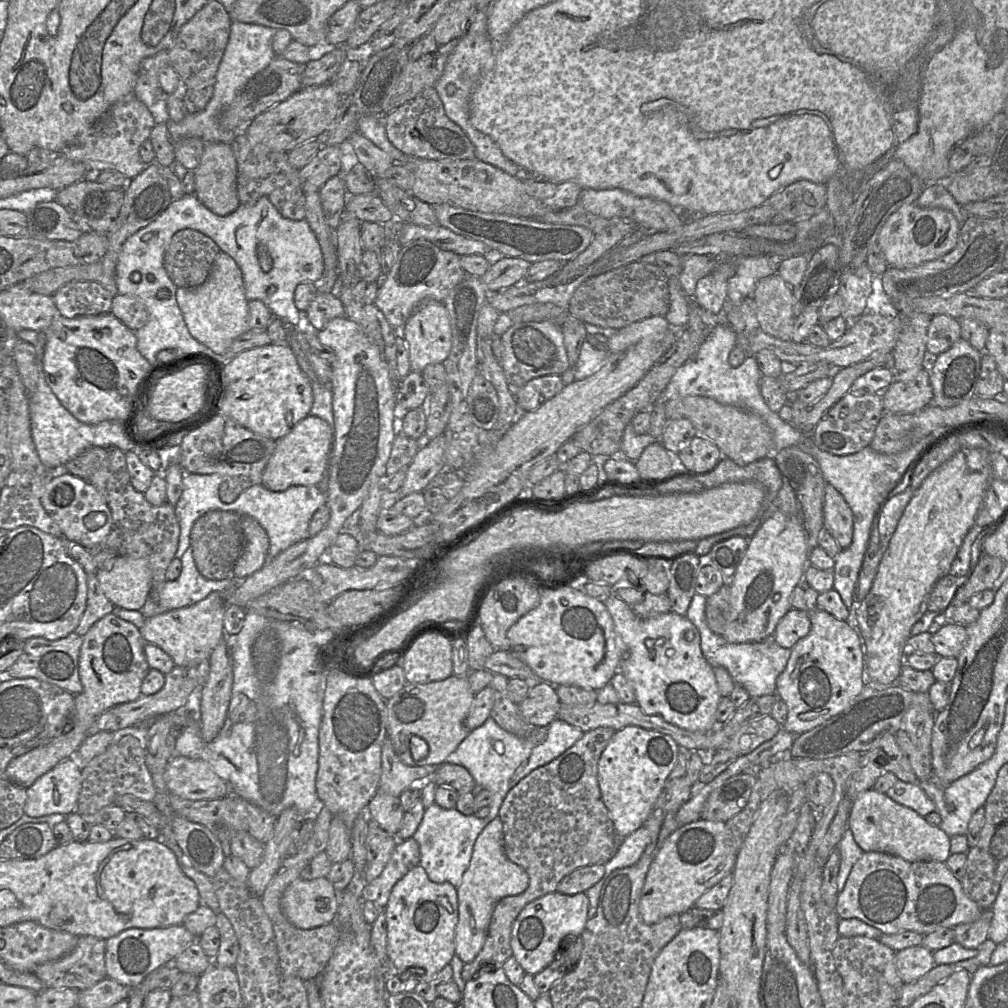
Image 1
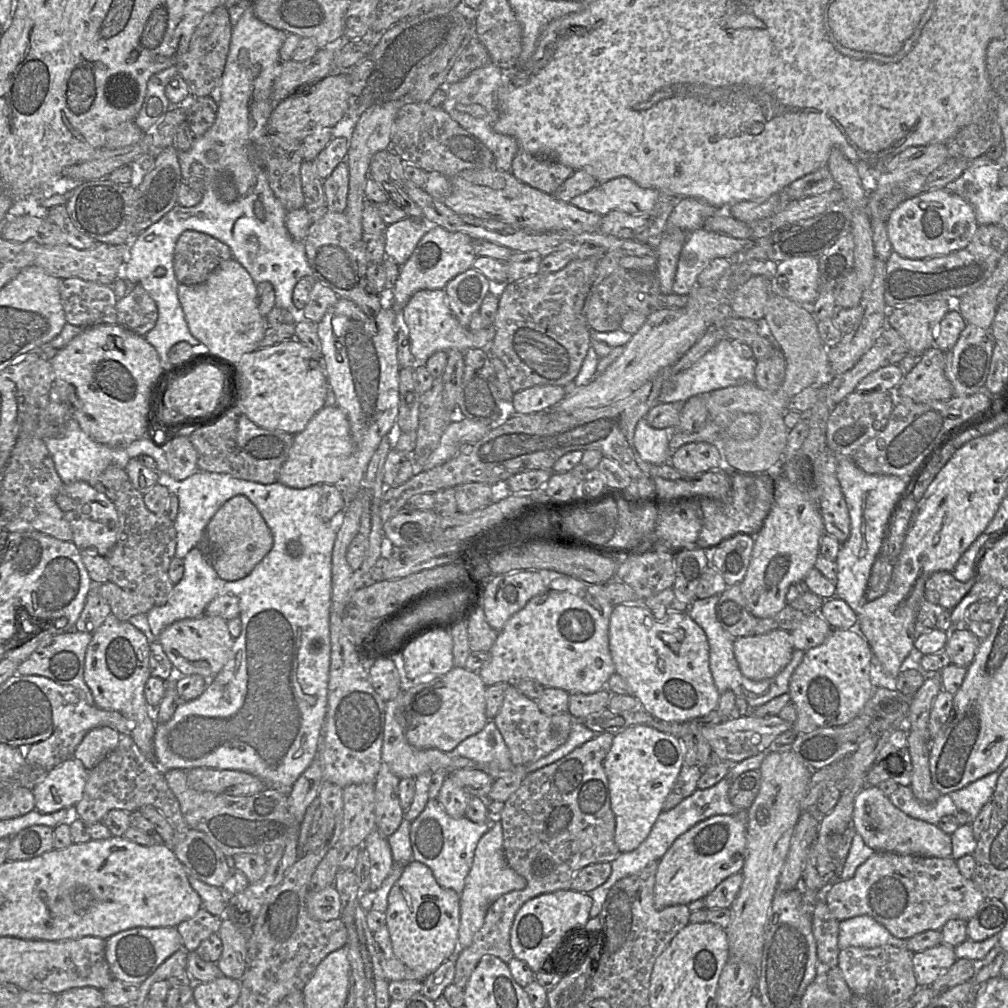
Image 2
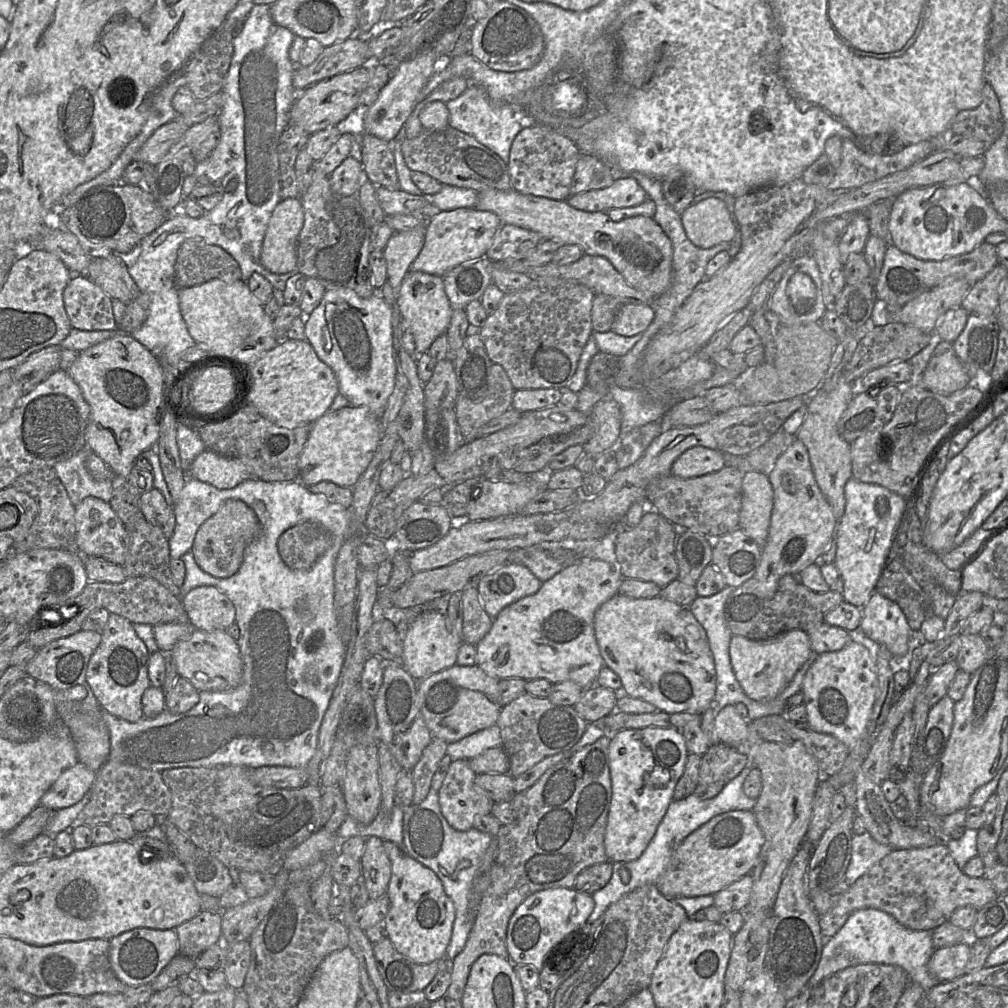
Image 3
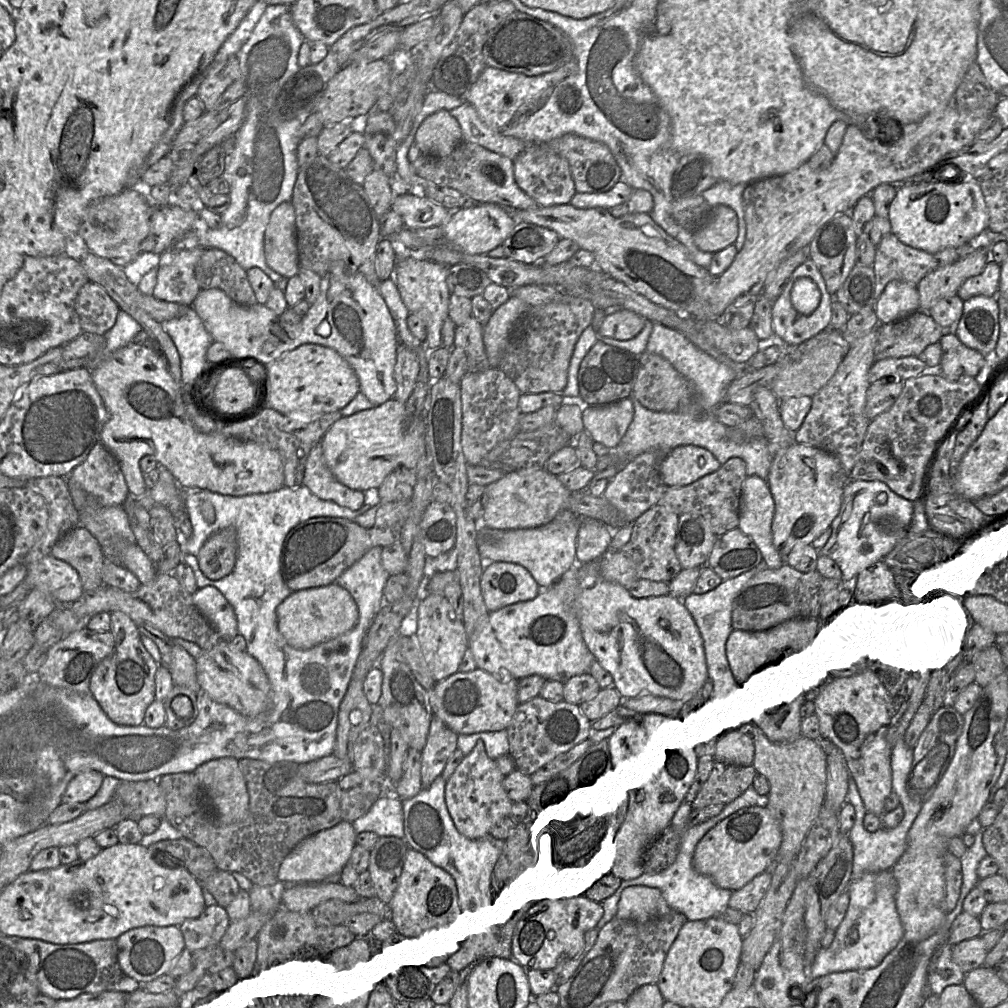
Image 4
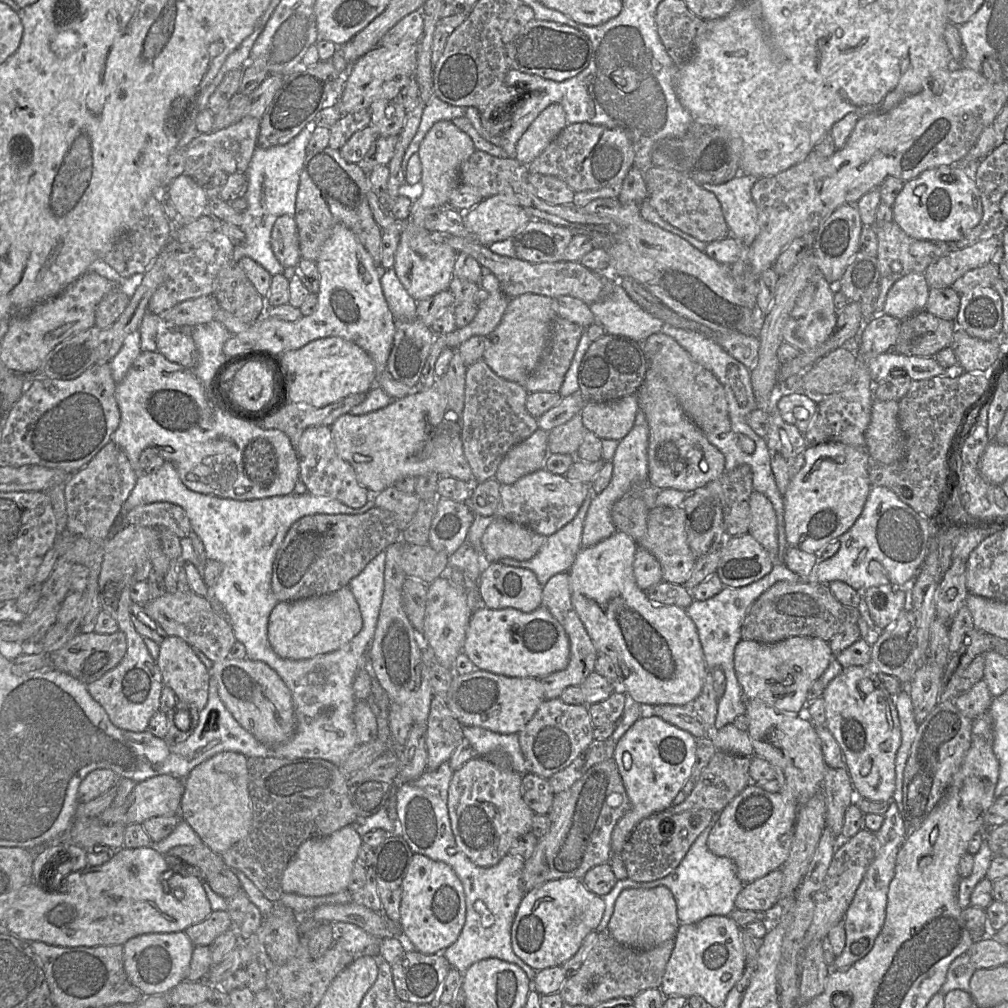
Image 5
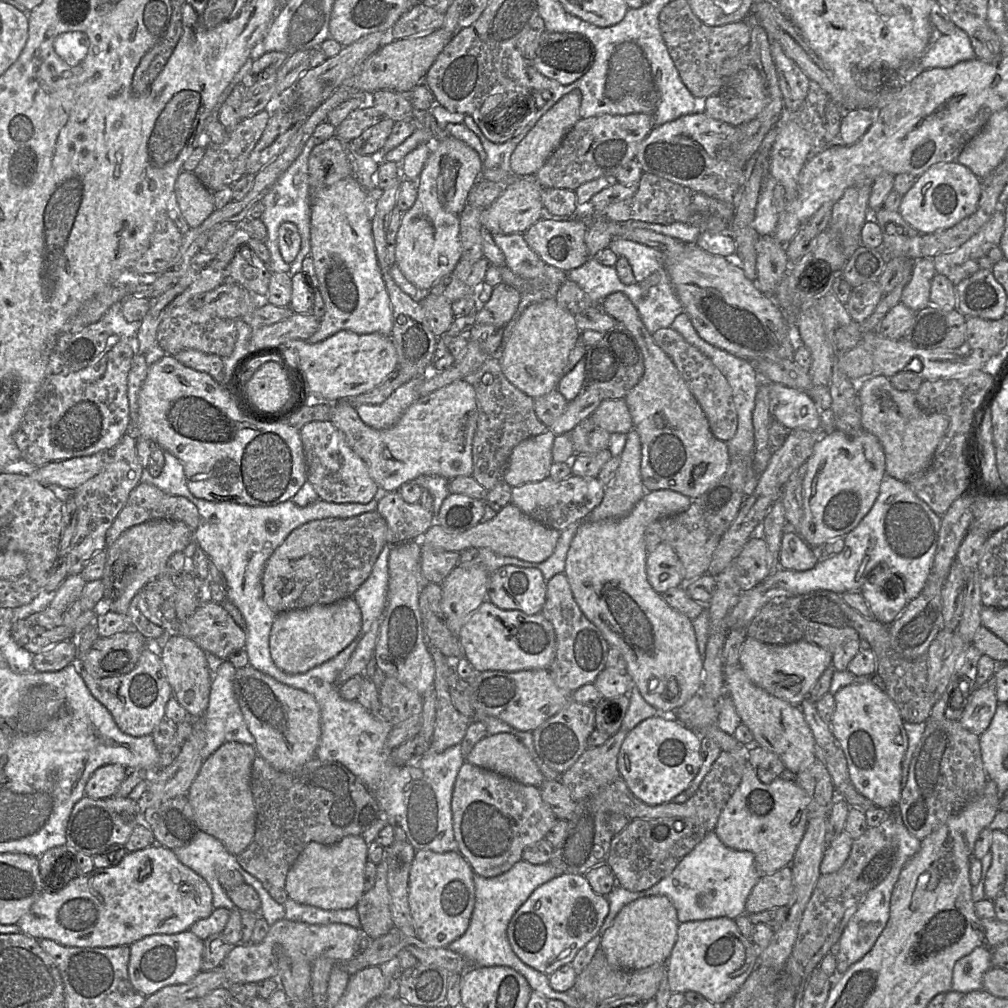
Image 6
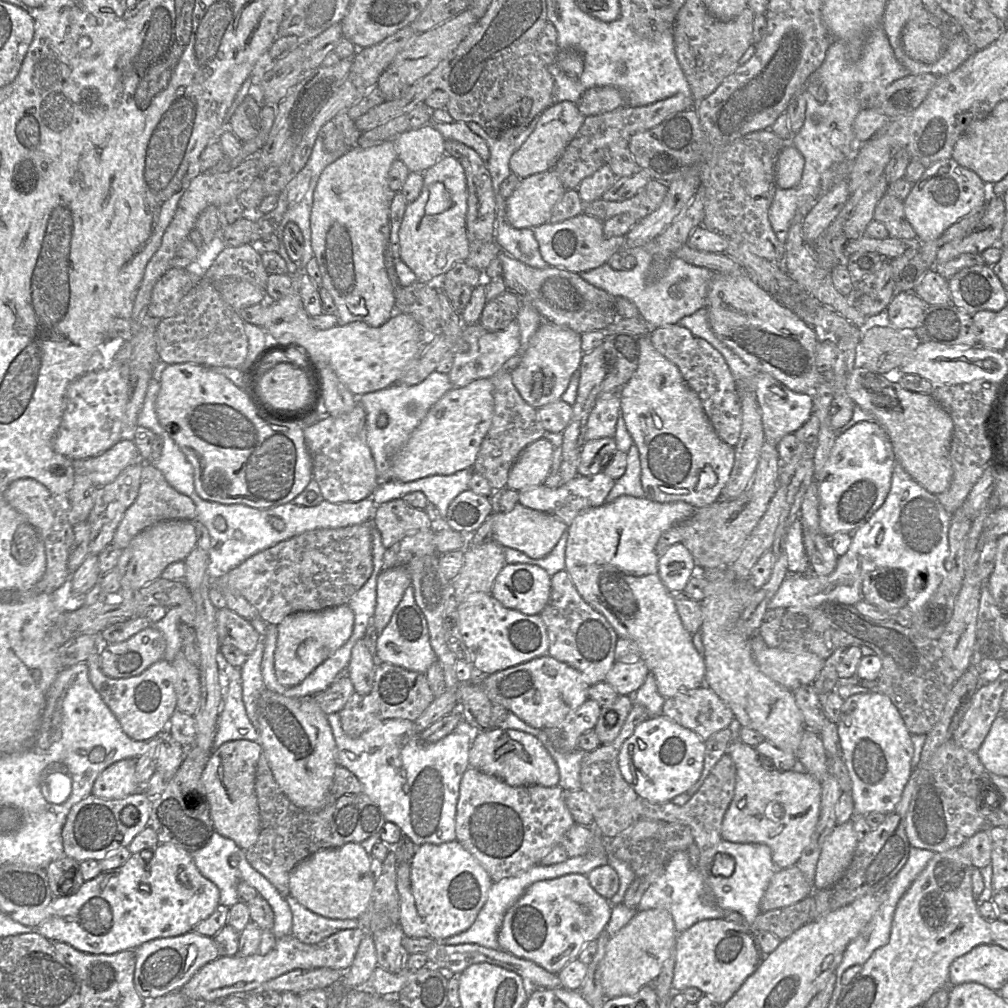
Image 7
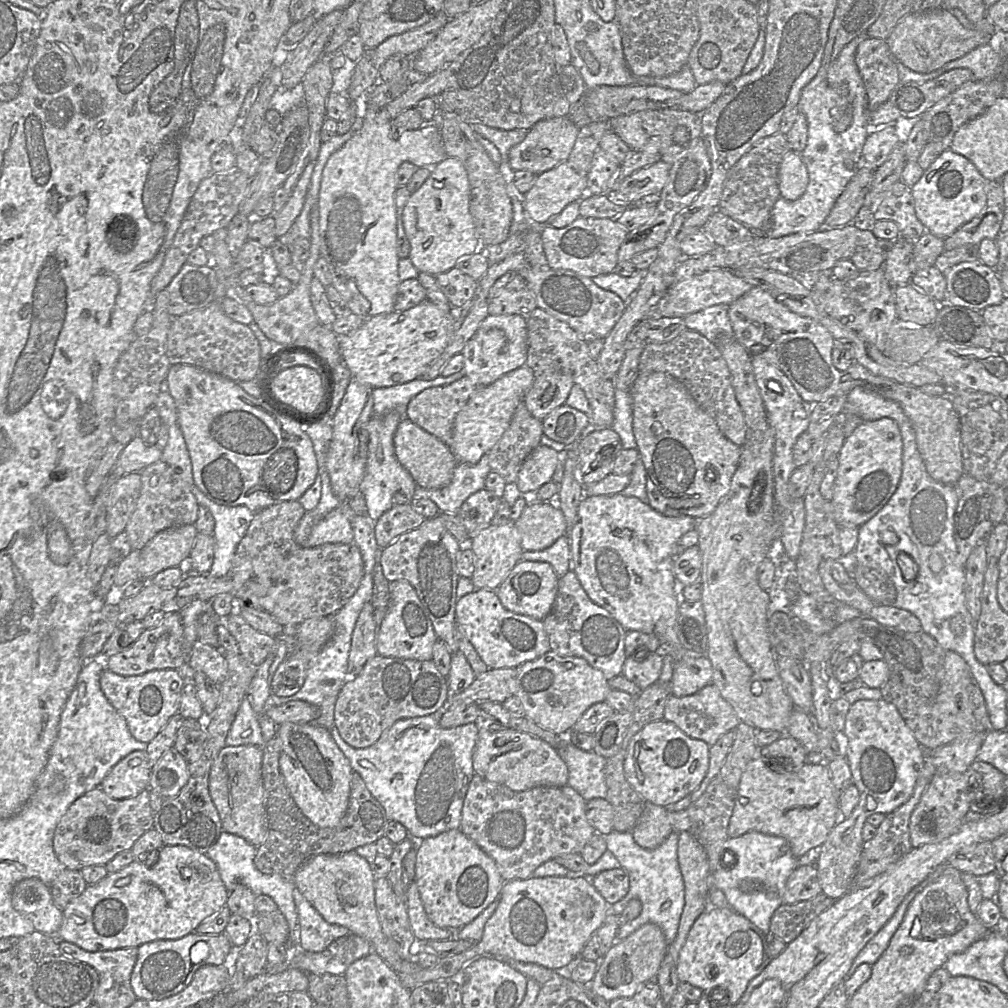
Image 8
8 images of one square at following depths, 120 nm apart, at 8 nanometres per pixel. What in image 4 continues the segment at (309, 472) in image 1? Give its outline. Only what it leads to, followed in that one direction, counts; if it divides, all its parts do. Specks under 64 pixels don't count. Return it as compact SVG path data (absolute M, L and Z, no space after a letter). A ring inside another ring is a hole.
M390 399L371 409L347 417L342 416L327 430L320 443L325 463L333 476L348 488L364 492L370 488L378 489L384 479L399 466L415 470L425 451L425 433L424 405L420 418L409 418L405 403Z

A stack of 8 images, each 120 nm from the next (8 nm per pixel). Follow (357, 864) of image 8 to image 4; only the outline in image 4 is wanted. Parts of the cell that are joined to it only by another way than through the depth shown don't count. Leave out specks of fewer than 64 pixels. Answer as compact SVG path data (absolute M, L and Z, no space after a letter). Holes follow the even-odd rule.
M340 821L337 825L319 831L298 843L283 860L278 880L283 883L339 882L339 875L346 866L352 849L356 845L356 832L352 823Z

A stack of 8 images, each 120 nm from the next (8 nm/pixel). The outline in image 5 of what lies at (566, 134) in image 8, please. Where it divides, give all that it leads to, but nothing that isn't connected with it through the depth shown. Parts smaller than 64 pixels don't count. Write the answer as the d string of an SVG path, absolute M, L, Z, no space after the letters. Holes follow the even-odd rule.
M559 103L547 107L529 126L516 145L515 159L529 165L567 126L566 114Z

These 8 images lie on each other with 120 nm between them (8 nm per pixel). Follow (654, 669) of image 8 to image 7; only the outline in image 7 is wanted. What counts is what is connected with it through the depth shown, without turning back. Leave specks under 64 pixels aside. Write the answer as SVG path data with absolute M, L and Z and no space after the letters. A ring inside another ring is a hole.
M642 660L632 664L615 662L607 673L605 682L619 695L635 694L648 674L649 670Z

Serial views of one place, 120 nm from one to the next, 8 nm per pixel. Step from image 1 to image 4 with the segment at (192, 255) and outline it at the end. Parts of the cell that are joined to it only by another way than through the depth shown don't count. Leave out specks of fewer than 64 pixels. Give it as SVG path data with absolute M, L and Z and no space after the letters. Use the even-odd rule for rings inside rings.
M204 248L195 267L195 278L200 289L219 289L242 306L257 304L246 271L223 250Z

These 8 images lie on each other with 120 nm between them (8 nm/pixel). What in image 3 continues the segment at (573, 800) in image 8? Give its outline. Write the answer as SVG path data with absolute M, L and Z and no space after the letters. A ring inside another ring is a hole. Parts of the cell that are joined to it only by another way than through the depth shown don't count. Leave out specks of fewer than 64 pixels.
M468 760L453 761L446 778L438 791L443 816L452 828L467 831L474 827L479 819L491 813L495 802L475 783L477 774L470 768Z

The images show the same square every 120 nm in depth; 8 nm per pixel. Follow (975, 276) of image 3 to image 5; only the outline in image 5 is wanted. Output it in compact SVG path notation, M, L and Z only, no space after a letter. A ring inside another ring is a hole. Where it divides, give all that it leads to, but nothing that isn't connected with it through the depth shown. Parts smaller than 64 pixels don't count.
M894 221L877 227L875 230L878 239L876 258L879 263L880 276L878 281L879 297L874 316L883 313L887 293L896 281L911 272L924 273L932 262L955 250L954 244L914 239L908 236Z

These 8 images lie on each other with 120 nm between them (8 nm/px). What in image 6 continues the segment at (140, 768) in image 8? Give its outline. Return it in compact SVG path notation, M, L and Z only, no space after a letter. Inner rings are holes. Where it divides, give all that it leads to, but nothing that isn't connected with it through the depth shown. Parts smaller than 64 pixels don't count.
M109 764L98 768L85 785L85 796L98 800L115 795L125 777L126 768L119 764Z

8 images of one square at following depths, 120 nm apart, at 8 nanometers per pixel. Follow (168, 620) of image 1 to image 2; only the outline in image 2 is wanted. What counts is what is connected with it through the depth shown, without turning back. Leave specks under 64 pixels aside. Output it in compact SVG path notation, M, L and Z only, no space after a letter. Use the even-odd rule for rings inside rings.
M206 615L176 621L157 637L157 642L162 646L178 676L196 674L207 680L214 678L223 669L230 658L234 640L226 620Z

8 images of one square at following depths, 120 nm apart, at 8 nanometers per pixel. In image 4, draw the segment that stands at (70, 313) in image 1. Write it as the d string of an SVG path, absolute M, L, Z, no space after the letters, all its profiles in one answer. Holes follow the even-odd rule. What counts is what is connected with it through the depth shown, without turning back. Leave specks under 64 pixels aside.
M88 281L77 294L75 310L82 332L103 335L115 324L119 307L100 285Z

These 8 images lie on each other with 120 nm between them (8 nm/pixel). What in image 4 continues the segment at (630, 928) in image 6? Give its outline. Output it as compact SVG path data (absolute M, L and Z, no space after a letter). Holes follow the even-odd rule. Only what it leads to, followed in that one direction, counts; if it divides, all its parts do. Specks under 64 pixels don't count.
M631 880L623 881L620 888L622 892L615 914L619 919L646 923L672 911L656 888L631 885Z

